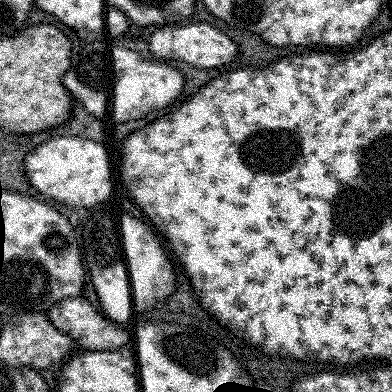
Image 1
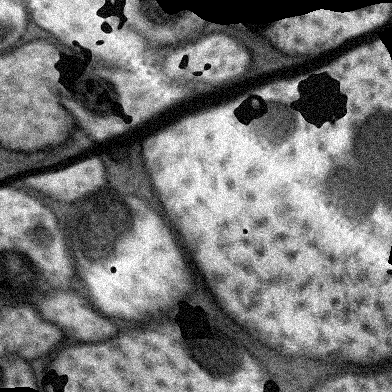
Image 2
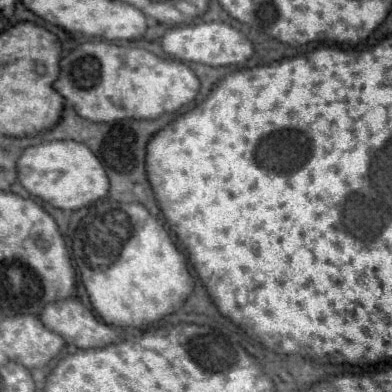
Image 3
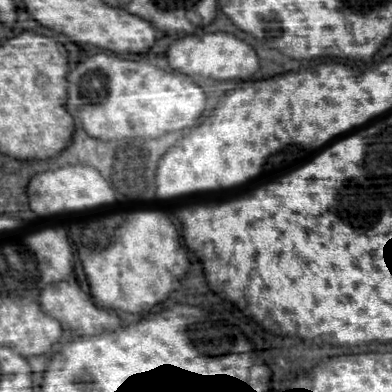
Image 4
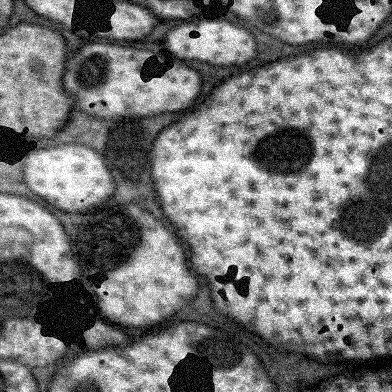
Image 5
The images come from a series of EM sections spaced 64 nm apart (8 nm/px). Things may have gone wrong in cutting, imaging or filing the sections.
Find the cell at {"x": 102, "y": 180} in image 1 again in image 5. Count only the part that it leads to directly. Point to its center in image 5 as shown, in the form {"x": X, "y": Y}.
{"x": 74, "y": 178}

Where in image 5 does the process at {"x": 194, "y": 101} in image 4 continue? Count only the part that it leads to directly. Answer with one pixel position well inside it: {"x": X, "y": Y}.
{"x": 109, "y": 79}

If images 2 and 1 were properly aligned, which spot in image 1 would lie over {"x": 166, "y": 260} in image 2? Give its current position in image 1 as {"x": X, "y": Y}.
{"x": 153, "y": 264}

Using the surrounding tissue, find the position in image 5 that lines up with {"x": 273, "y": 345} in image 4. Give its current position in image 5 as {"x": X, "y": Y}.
{"x": 278, "y": 362}

